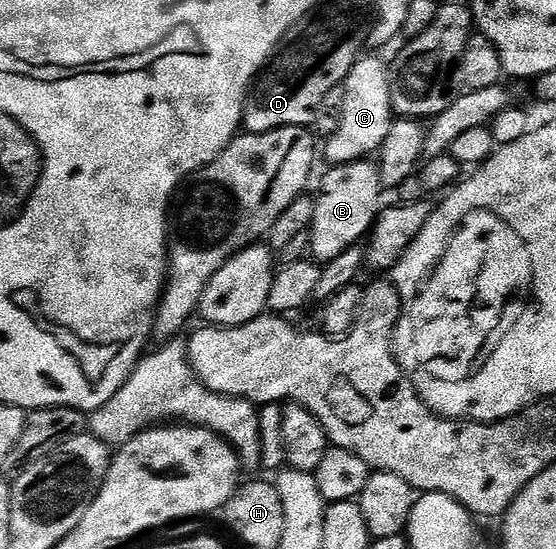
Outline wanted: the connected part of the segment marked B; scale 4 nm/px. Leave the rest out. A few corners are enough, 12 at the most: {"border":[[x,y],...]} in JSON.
{"border":[[371,160],[327,171],[310,230],[320,263],[360,245],[382,212]]}

